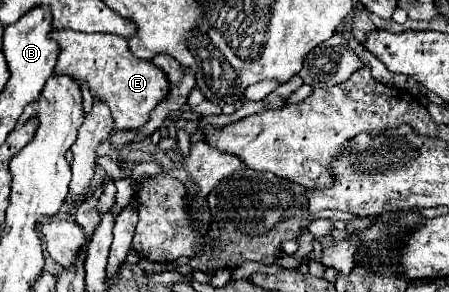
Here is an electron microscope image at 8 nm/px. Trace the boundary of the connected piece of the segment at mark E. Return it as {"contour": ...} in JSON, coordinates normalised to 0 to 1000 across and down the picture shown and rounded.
{"contour":[[[120,103],[120,116],[111,123],[134,151],[134,171],[138,171],[129,192],[120,253],[151,253],[165,274],[192,274],[200,288],[205,329],[241,349],[249,377],[254,432],[263,445],[307,445],[316,425],[330,418],[334,377],[343,377],[343,363],[352,363],[352,349],[370,336],[370,260],[334,205],[303,199],[285,164],[281,130],[258,116],[192,116],[192,110],[165,110],[165,103]]]}

